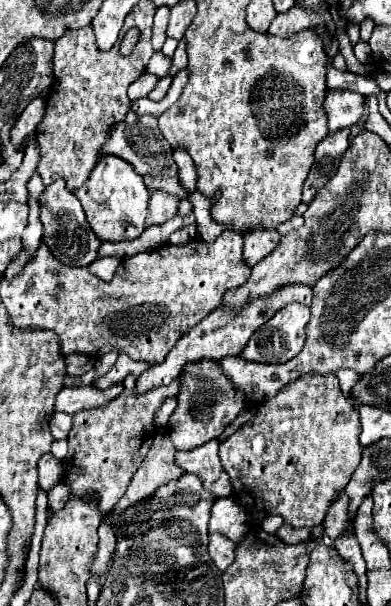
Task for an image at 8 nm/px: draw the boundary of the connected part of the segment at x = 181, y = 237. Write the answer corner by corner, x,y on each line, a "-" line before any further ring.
197,224
183,226
183,228
179,228
177,232
171,234
169,244
187,244
187,242
191,242
195,236
197,236

